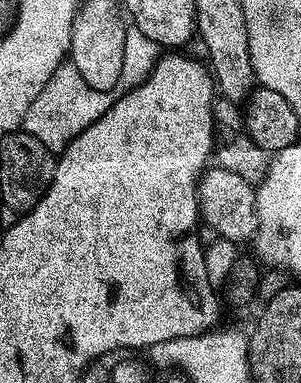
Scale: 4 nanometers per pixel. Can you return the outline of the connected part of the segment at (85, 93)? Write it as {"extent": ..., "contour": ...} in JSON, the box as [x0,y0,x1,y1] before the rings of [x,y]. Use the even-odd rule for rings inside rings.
{"extent":[21,24,161,152],"contour":[[[130,24],[126,29],[125,55],[117,83],[112,89],[105,91],[97,91],[96,88],[89,87],[75,64],[70,61],[60,63],[50,75],[42,91],[29,105],[21,126],[22,130],[40,139],[51,152],[62,152],[68,142],[79,135],[85,127],[96,122],[117,98],[122,97],[136,85],[140,85],[148,77],[161,56],[161,47],[155,40],[149,39],[137,26]]]}

